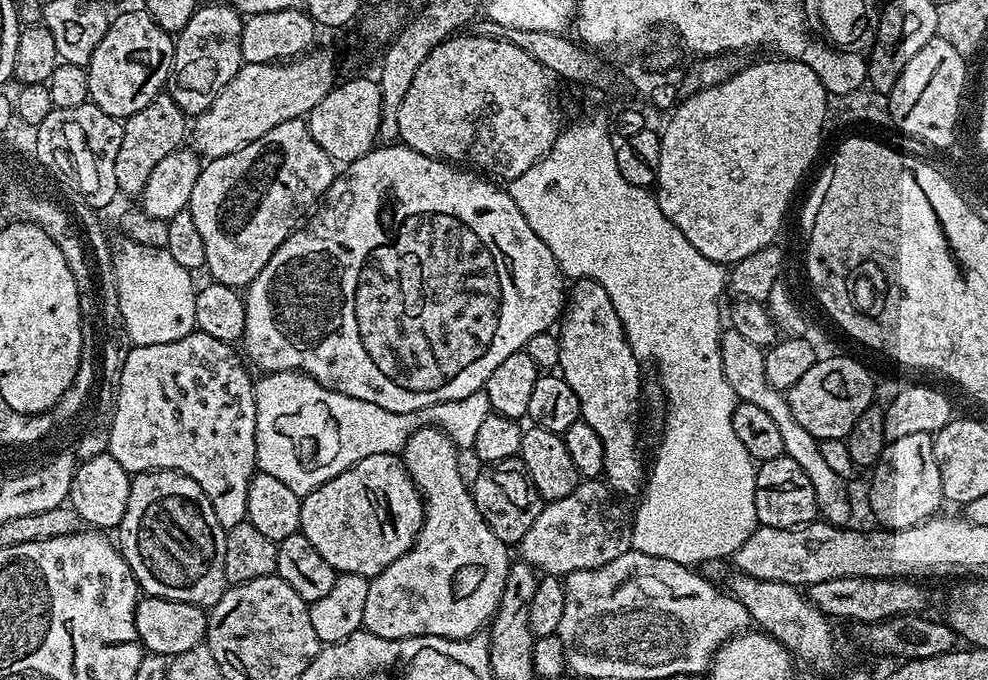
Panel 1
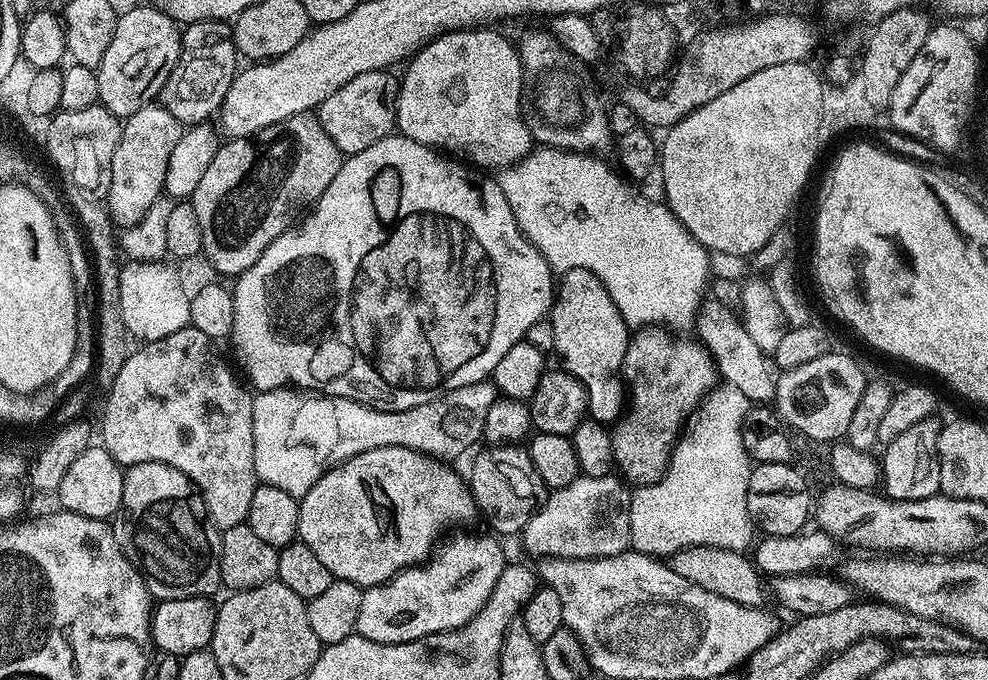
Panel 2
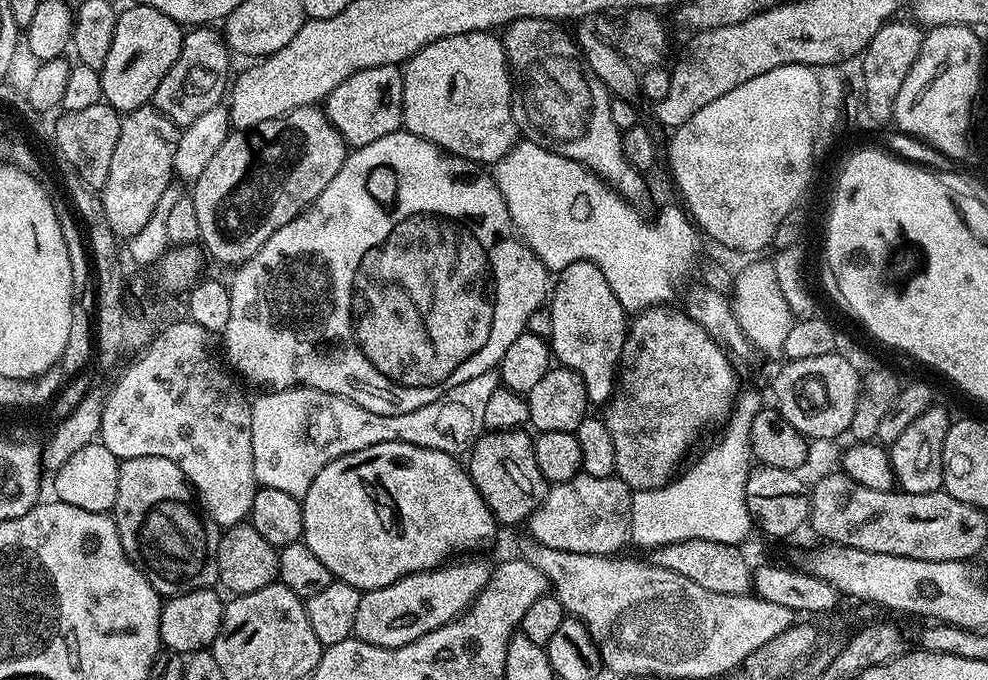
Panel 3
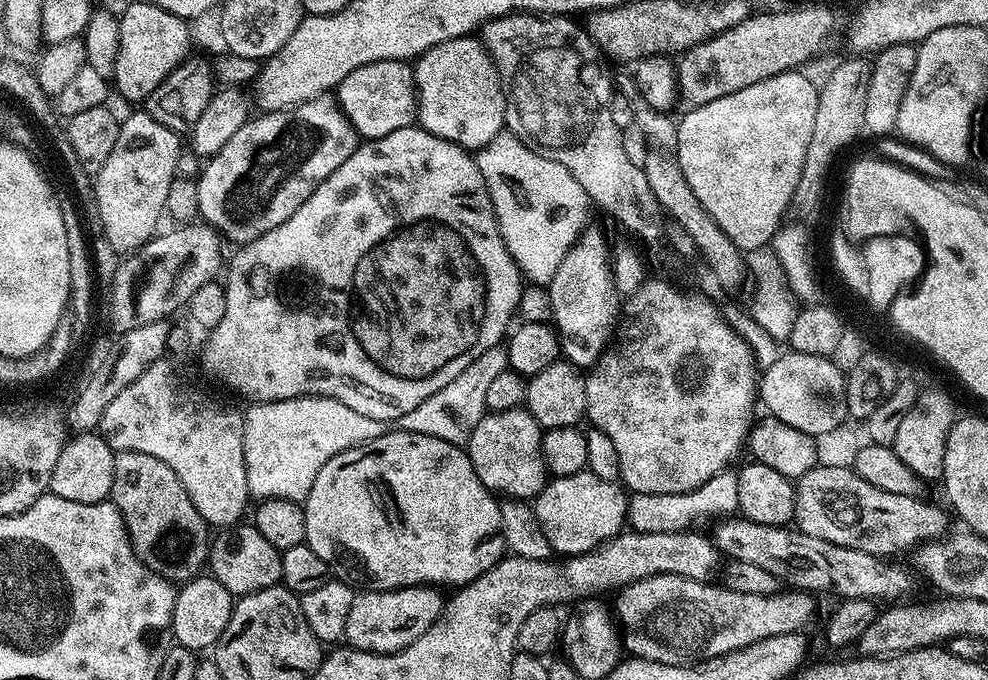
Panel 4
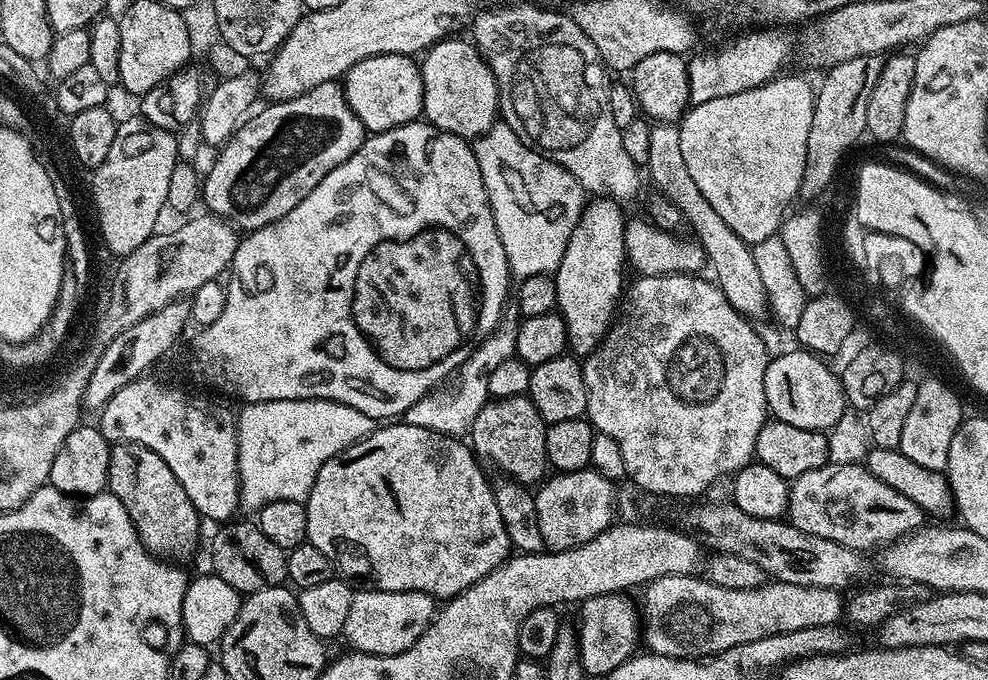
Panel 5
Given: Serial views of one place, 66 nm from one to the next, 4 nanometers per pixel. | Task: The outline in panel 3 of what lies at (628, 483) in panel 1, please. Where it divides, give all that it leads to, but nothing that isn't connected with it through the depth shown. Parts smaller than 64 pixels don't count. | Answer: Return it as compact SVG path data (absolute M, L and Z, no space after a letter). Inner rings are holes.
M588 260L566 266L555 277L550 292L550 311L554 318L550 337L553 357L582 378L593 405L607 405L618 384L618 365L630 320L614 290L610 290L606 274Z

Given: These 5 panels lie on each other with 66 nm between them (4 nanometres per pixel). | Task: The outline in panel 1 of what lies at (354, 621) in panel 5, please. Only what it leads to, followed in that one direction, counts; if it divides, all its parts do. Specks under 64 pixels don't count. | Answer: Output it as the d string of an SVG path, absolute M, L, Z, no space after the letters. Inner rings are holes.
M422 426L406 442L402 453L404 469L416 483L424 502L424 524L412 549L390 562L382 574L371 577L366 590L366 614L363 631L378 638L400 641L411 636L441 636L461 640L475 636L495 616L506 586L510 567L509 545L503 544L476 509L469 485L460 473L456 444L435 426Z

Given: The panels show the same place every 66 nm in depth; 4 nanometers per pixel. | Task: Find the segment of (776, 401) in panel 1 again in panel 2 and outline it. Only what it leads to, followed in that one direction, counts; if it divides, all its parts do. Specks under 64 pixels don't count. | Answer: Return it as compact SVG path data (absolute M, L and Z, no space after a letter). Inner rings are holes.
M712 298L701 305L694 328L698 330L701 345L711 356L717 373L725 383L739 390L749 403L773 403L776 399L776 378L766 368L767 355L755 345L745 323L738 319L737 313Z

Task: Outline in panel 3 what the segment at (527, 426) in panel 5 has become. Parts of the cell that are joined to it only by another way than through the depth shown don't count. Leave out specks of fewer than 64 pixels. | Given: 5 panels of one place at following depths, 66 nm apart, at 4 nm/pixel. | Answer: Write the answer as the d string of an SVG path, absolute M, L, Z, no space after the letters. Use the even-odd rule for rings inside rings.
M524 430L485 431L472 445L467 457L469 460L466 460L468 477L474 482L478 494L482 494L486 506L491 508L500 526L523 525L547 498L550 489L548 480L542 478L542 470L538 470L538 462L534 458L533 437L526 433Z

